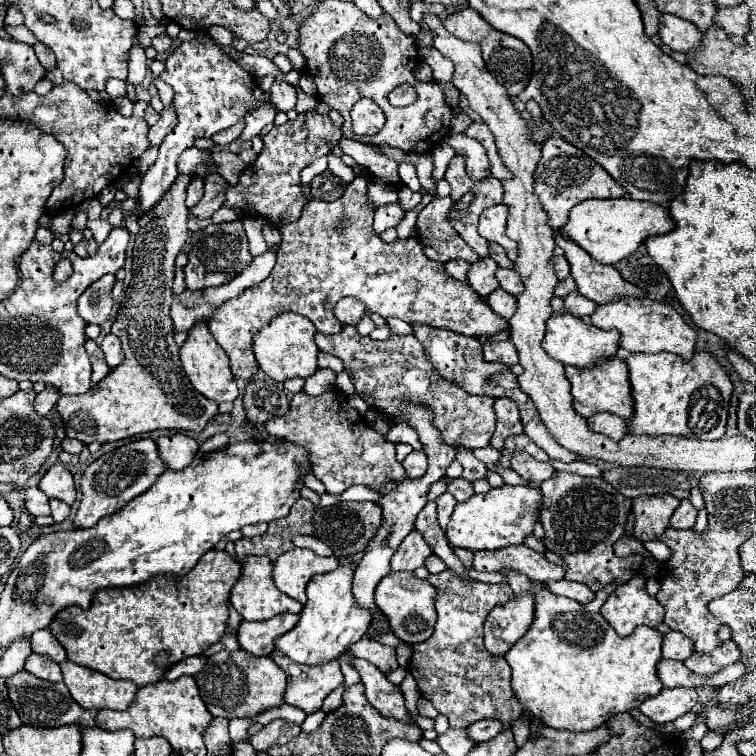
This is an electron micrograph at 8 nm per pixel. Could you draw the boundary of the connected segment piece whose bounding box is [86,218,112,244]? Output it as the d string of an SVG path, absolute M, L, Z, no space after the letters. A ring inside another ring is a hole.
M98 218L98 220L88 220L86 226L92 230L94 240L96 240L98 244L102 244L102 242L108 238L110 230L112 230L112 226L110 226L106 220L102 220L102 218Z

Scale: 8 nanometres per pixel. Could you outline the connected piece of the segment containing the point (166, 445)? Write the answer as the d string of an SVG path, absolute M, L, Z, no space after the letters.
M166 434L156 440L158 454L168 470L182 470L186 468L198 450L198 442L186 434Z

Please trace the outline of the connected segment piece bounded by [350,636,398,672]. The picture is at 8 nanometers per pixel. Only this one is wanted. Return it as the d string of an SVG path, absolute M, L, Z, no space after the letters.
M366 636L350 646L350 654L354 654L356 658L364 658L364 660L372 662L382 672L398 668L394 648L392 646L384 646L384 644L376 642L376 640L370 640Z

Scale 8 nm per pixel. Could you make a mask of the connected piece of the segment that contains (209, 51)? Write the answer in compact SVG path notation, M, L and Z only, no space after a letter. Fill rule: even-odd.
M196 36L190 42L182 42L168 58L166 58L166 72L160 76L164 82L168 82L174 88L174 106L178 114L176 128L162 140L158 160L154 166L148 168L148 172L142 176L140 184L140 214L148 212L162 194L174 184L178 172L176 172L176 160L180 152L194 146L194 140L198 138L210 138L216 132L240 122L248 110L254 110L268 102L264 92L260 90L254 76L250 76L246 70L242 70L232 58L228 58L210 38Z

